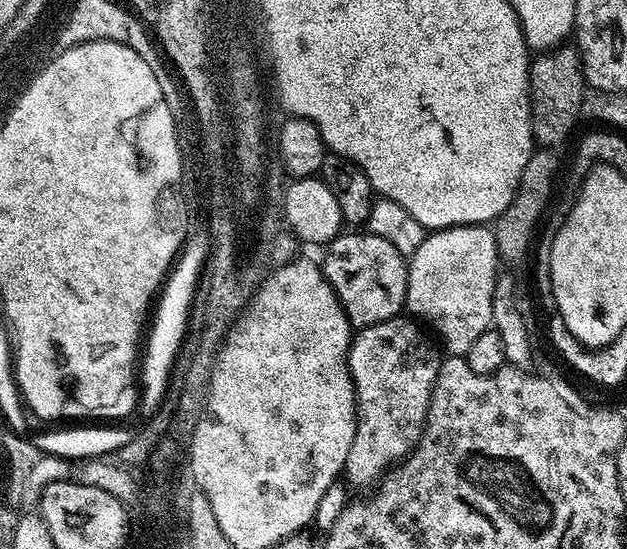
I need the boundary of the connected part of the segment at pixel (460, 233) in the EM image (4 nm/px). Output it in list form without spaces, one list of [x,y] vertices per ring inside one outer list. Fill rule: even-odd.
[[[460,226],[432,231],[409,258],[406,311],[424,325],[432,324],[450,355],[466,357],[469,346],[492,327],[491,307],[498,268],[501,268],[499,247],[490,227]]]

